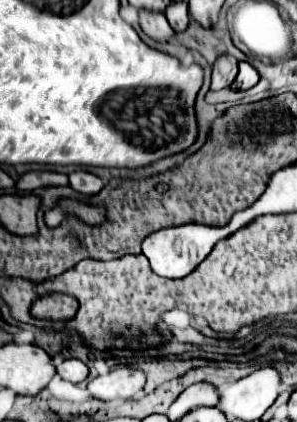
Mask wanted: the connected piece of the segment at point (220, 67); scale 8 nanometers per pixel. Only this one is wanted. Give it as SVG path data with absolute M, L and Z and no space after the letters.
M223 55L213 65L213 79L211 79L211 91L219 91L229 87L237 77L237 59L231 55Z

